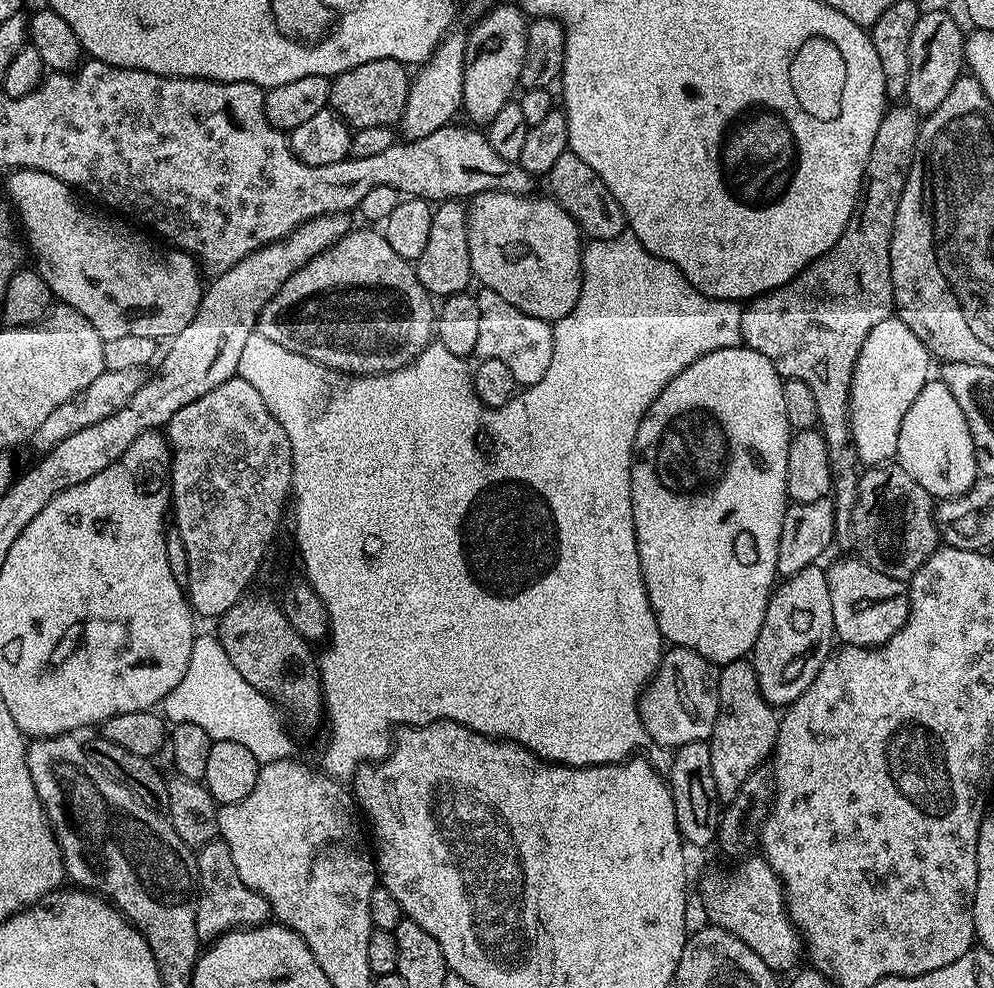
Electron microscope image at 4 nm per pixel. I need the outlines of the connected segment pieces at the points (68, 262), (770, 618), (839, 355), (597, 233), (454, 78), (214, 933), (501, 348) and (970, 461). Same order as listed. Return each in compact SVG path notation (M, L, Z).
M18 168L7 173L7 199L18 213L26 248L36 259L35 271L46 282L53 297L59 303L78 310L98 330L103 340L123 338L139 334L142 338L159 341L160 336L177 336L194 318L204 297L206 287L202 279L202 268L196 257L181 252L175 246L152 249L152 244L139 232L139 227L123 219L111 220L100 212L91 212L76 201L77 193L66 182L33 168Z
M819 563L798 570L775 585L768 605L762 630L758 630L758 642L754 642L750 663L758 676L762 698L773 706L793 704L814 682L818 670L829 658L834 648L834 606L830 606L828 574Z
M892 106L885 111L878 126L878 134L874 134L874 146L870 150L870 158L864 171L864 186L860 189L860 198L856 201L856 209L852 211L842 238L838 238L838 242L825 256L820 256L813 264L806 266L790 283L766 293L765 296L757 296L742 311L741 341L747 347L758 350L758 354L766 354L781 378L806 382L806 386L810 386L810 394L814 394L814 402L818 402L818 428L824 433L824 441L828 444L832 467L830 496L836 505L836 536L840 538L852 535L852 511L856 505L858 483L856 447L851 444L852 431L848 421L850 386L862 342L866 342L866 334L870 334L870 330L874 330L878 322L894 312L890 242L894 234L894 214L898 214L898 202L906 186L921 123L921 117L907 106Z
M571 150L562 153L558 162L554 162L554 166L548 171L546 183L551 199L558 201L562 210L566 210L570 218L574 218L581 233L589 241L609 240L621 236L626 231L622 206L618 206L614 194L606 190L606 182L602 182L602 178L598 178L598 174L594 174L594 170L590 170L590 166L586 166L586 162L578 158L578 154Z
M449 34L440 41L439 46L432 52L429 60L419 65L420 72L411 77L406 98L406 110L398 125L404 140L426 138L426 134L434 134L434 130L442 130L453 123L452 120L461 111L462 78L464 77L464 55L466 54L467 39L463 35Z
M219 838L211 840L206 846L202 846L196 852L196 865L200 875L200 897L196 907L196 921L198 922L198 938L202 942L211 942L219 938L222 934L233 932L236 928L257 928L260 924L269 923L272 916L270 902L262 894L250 890L242 878L238 878L238 866L234 854L230 854L230 846Z
M481 287L479 291L475 293L478 302L478 346L475 355L480 360L498 358L498 362L510 366L517 385L542 382L542 374L546 374L554 354L552 324L542 318L530 318L530 314L522 314L518 306L510 306L510 302L494 294L494 290Z
M929 379L928 384L918 390L918 398L914 398L910 410L906 410L906 418L902 418L902 430L898 434L898 450L894 460L902 470L906 470L906 474L910 474L910 478L914 478L914 482L918 482L918 486L922 486L922 490L940 500L961 496L963 492L968 492L972 483L977 480L974 442L970 438L970 426L966 426L966 414L962 414L954 394L950 394L950 386L946 386L943 380Z

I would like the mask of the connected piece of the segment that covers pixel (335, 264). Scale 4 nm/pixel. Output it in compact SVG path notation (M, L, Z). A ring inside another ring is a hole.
M368 228L350 230L334 246L330 246L324 252L318 253L309 264L302 266L296 271L289 280L266 302L266 306L260 312L258 321L258 331L266 334L270 342L278 342L278 346L286 346L286 350L294 350L294 354L302 354L319 364L325 364L328 368L335 368L345 374L352 376L374 376L385 372L393 372L399 368L404 368L408 364L413 364L415 360L428 349L428 345L433 343L434 329L436 327L437 309L434 307L433 297L429 296L428 291L418 282L413 261L404 260L402 254L390 247L390 242L386 242L383 231L376 230L371 232Z

